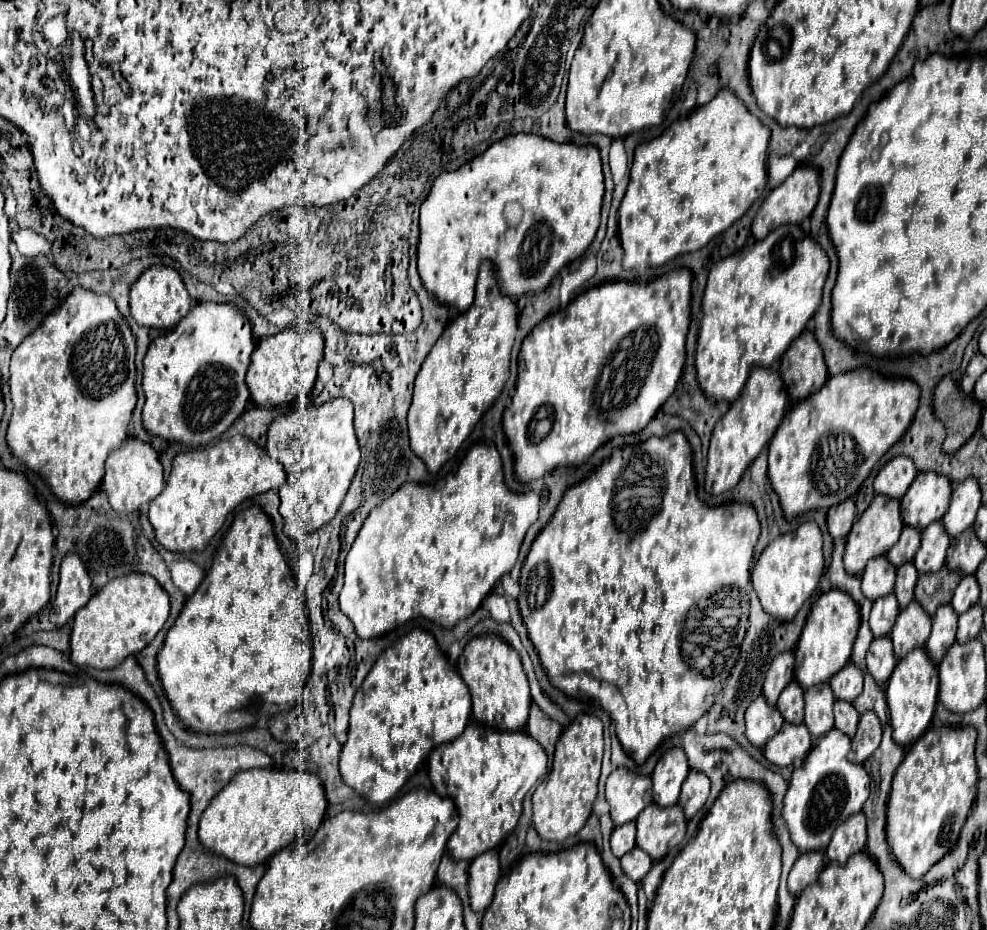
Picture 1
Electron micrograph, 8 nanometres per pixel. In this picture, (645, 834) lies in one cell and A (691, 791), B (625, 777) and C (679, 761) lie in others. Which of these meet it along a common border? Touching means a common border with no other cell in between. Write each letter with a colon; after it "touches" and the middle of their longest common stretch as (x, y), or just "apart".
A: touches (683, 811)
B: touches (642, 810)
C: touches (664, 806)

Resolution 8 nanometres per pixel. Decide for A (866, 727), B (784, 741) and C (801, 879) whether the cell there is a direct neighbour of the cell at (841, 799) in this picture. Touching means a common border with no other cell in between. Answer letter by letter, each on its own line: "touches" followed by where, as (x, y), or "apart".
A: touches (852, 759)
B: touches (806, 755)
C: touches (811, 850)

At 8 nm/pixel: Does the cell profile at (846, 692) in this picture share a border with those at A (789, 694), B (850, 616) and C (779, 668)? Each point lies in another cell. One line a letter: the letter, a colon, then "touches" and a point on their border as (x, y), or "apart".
A: apart
B: touches (838, 671)
C: apart

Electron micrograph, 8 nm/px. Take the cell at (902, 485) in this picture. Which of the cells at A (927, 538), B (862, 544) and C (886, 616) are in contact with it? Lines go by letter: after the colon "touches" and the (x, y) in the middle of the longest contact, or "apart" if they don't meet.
A: apart
B: touches (888, 496)
C: apart

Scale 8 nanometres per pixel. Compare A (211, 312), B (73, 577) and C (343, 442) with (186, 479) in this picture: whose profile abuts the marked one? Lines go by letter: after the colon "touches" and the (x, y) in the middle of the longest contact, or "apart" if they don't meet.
A: touches (208, 443)
B: apart
C: touches (278, 462)

